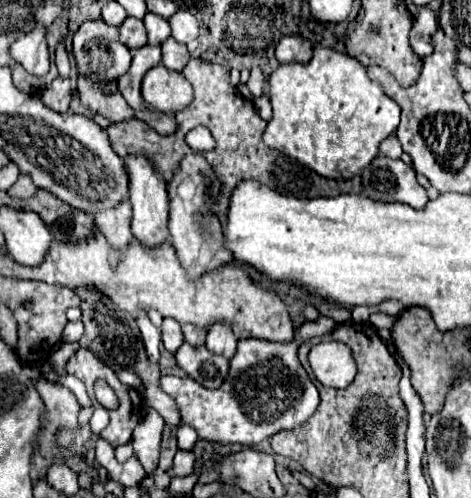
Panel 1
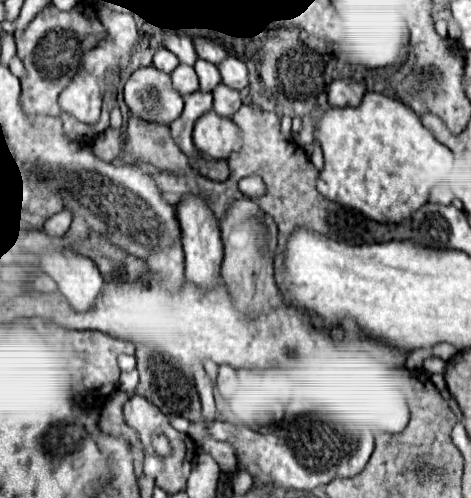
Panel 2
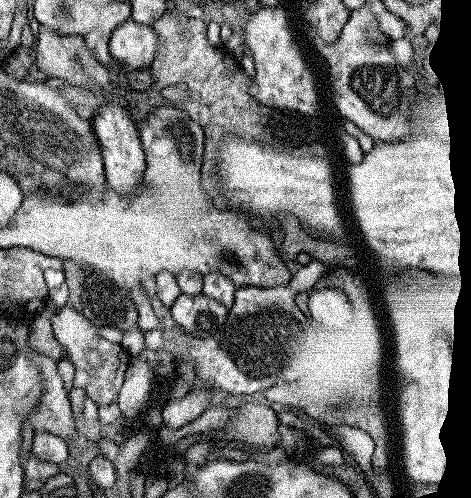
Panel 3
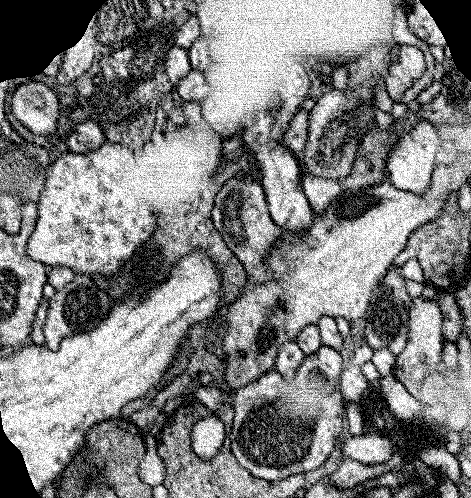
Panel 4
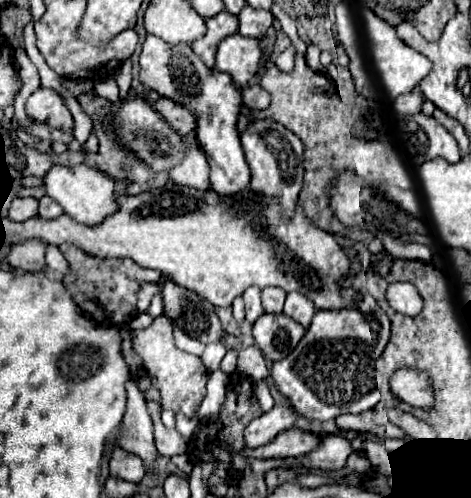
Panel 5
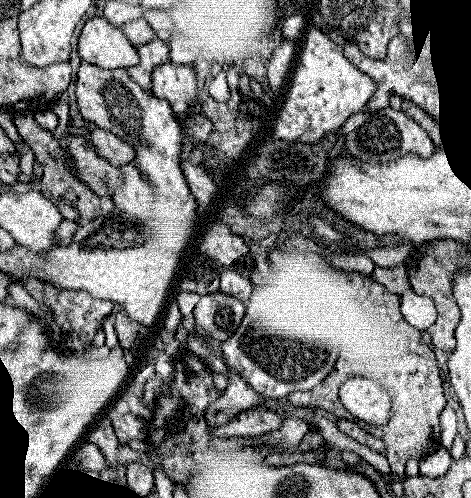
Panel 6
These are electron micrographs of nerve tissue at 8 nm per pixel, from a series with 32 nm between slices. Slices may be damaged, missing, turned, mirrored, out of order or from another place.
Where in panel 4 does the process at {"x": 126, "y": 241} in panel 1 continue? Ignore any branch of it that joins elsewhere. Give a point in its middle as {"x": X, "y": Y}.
{"x": 320, "y": 193}

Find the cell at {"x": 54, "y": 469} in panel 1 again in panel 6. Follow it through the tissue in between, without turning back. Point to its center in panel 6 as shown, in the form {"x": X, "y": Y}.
{"x": 84, "y": 457}

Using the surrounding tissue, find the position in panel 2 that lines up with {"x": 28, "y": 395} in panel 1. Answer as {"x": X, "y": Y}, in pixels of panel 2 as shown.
{"x": 83, "y": 444}

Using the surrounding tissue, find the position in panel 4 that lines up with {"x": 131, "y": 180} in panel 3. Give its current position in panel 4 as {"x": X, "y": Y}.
{"x": 293, "y": 228}

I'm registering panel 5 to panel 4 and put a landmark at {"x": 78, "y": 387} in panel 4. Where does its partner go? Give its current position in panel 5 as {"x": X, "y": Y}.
{"x": 449, "y": 206}

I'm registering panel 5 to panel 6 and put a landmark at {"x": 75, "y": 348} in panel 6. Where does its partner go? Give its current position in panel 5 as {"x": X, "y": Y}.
{"x": 114, "y": 317}

